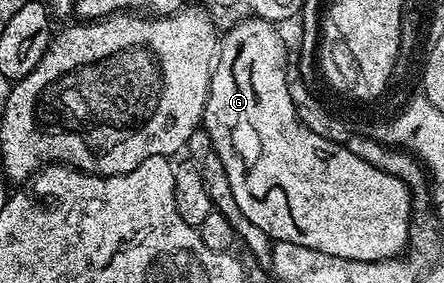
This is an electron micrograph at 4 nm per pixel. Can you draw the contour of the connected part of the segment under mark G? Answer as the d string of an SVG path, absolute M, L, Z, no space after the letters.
M248 18L241 20L229 33L222 35L215 57L209 93L205 103L205 115L203 117L203 132L209 135L211 150L219 154L219 162L223 162L223 170L227 170L227 182L231 182L231 194L235 194L235 206L243 210L243 214L250 222L255 222L264 234L267 234L273 242L283 241L294 243L295 246L310 247L311 250L322 251L323 254L334 255L335 258L349 260L387 260L400 257L406 251L410 243L411 217L413 216L413 194L408 184L399 179L395 174L379 170L379 166L371 166L363 158L351 154L351 150L345 144L336 144L327 138L319 138L315 130L307 130L303 122L296 114L296 104L288 93L287 86L287 50L283 41L279 38L279 30L276 23L260 18Z

